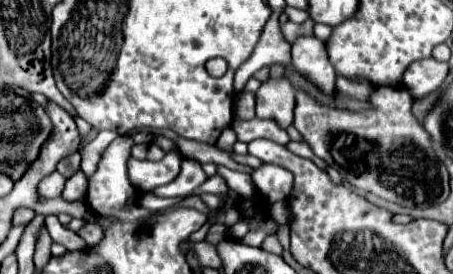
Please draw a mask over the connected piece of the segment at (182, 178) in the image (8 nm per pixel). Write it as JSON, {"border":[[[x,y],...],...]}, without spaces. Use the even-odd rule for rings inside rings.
{"border":[[[183,159],[183,167],[171,183],[165,187],[155,187],[153,193],[159,197],[187,197],[199,189],[199,185],[205,181],[205,173],[201,169],[201,163],[195,159]],[[177,183],[177,187],[173,187]]]}

